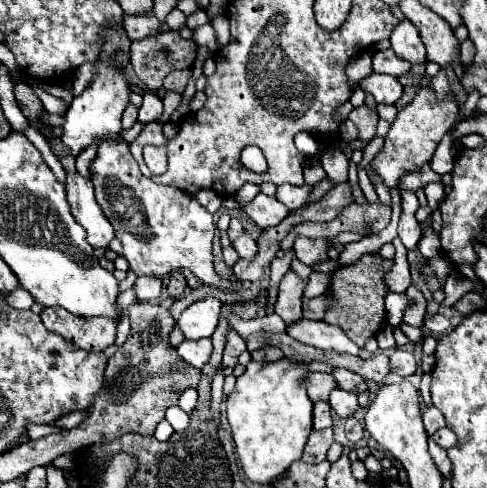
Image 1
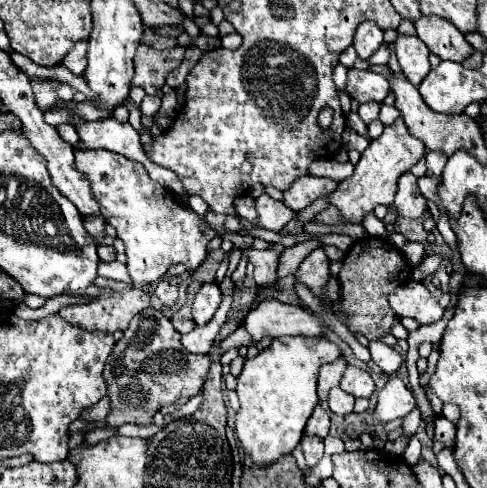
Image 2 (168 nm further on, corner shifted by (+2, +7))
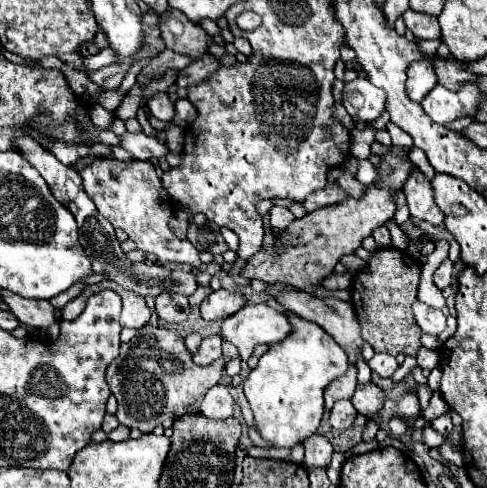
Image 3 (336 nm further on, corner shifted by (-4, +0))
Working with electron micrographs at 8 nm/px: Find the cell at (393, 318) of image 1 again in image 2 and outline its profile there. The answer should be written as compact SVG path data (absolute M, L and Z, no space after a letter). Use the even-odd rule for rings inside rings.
M408 280L406 284L400 284L400 288L396 288L396 292L392 292L388 300L392 310L400 318L410 316L418 324L432 324L444 316L444 308L436 302L436 298L426 290L422 282Z

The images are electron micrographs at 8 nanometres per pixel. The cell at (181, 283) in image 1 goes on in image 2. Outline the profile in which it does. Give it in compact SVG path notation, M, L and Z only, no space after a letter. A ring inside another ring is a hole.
M164 278L164 280L158 282L154 296L162 302L162 306L174 306L178 302L178 286Z

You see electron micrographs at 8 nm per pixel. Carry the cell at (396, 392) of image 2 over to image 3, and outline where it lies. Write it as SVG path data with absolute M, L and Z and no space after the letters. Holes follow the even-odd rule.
M404 393L400 397L396 397L396 415L398 417L420 417L422 409L420 409L420 401L414 393Z

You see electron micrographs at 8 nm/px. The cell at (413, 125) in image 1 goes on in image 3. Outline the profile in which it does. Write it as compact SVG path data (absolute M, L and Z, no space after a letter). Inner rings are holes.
M390 145L390 151L382 155L380 165L376 167L378 177L374 183L364 187L364 195L360 199L346 197L344 201L336 205L326 205L322 209L316 209L302 219L296 219L278 239L272 249L260 249L254 257L248 259L248 265L244 267L244 277L248 279L262 279L264 283L282 283L292 285L300 291L312 293L314 287L332 273L334 265L342 255L354 253L362 239L372 235L372 231L386 221L390 221L396 213L396 193L412 173L414 163L408 157L408 151L404 147ZM278 247L284 247L284 251L274 257L274 251Z

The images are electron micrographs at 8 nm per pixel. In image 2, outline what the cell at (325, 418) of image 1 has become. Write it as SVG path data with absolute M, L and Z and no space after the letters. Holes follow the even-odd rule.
M320 406L314 408L314 414L310 416L306 428L304 428L304 434L306 436L318 436L318 438L324 438L328 434L328 428L330 428L330 418L328 418L328 412Z

